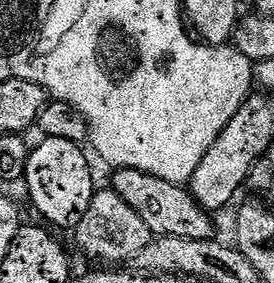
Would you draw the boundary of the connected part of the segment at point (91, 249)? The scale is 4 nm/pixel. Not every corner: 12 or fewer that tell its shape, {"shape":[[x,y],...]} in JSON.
{"shape":[[111,188],[74,230],[104,267],[135,259],[154,234]]}

